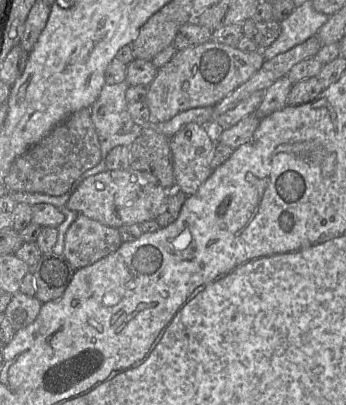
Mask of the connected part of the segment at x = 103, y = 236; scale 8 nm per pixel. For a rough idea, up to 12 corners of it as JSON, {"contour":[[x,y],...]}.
{"contour":[[78,215],[63,255],[80,269],[122,243],[117,228]]}

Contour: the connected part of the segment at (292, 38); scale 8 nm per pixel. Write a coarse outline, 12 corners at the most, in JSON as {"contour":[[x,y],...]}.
{"contour":[[312,1],[280,21],[279,37],[260,49],[269,60],[315,36],[329,16]]}

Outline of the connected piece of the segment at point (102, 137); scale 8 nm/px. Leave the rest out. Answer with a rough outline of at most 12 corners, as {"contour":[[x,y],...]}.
{"contour":[[105,83],[90,106],[103,158],[116,146],[129,147],[142,132],[121,134],[127,87]]}

